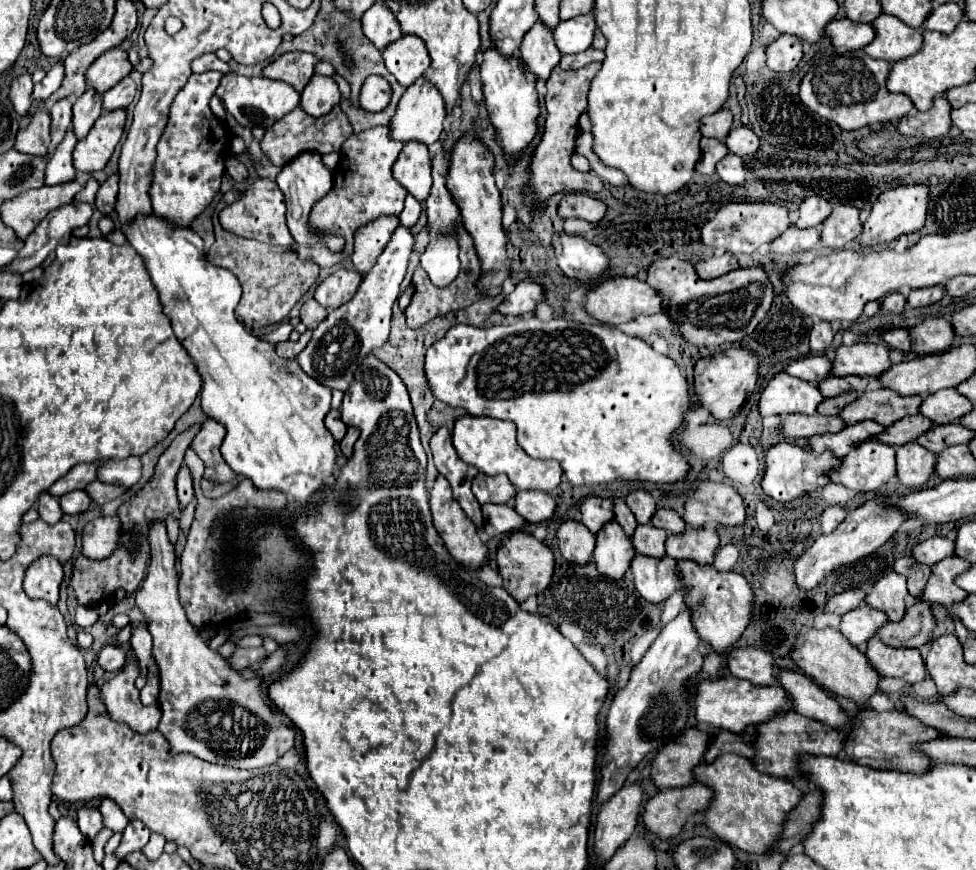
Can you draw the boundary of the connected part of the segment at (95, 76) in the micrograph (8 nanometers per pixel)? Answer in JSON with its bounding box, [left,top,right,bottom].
[86,48,132,94]

